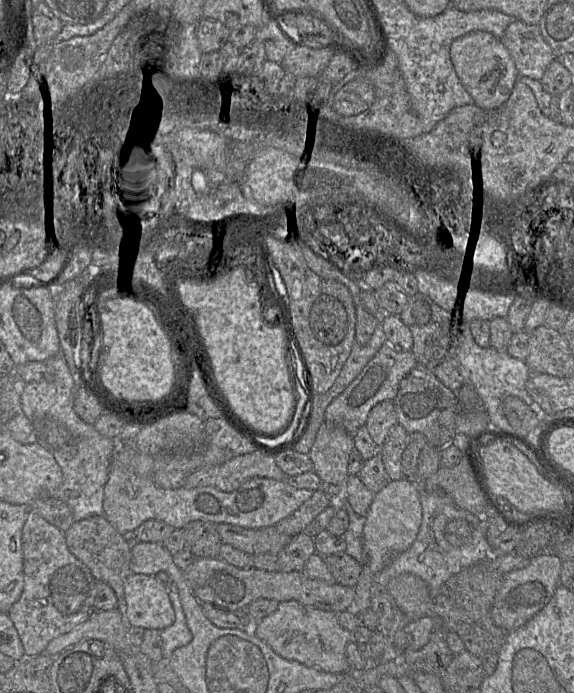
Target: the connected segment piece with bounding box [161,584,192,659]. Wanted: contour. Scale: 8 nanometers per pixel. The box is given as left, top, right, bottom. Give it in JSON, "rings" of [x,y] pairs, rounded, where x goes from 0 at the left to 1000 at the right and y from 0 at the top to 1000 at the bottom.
{"rings":[[[289,843],[289,847],[305,882],[303,899],[280,909],[284,949],[294,951],[303,938],[326,931],[334,924],[334,913],[324,898],[312,854],[305,844]]]}

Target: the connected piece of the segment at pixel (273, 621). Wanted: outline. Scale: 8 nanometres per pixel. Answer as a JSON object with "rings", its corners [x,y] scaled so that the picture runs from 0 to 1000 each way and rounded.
{"rings":[[[514,866],[490,869],[470,887],[439,902],[443,915],[490,948],[556,967],[599,973],[611,967],[603,932],[615,925],[615,913],[589,898],[587,885],[531,874]]]}

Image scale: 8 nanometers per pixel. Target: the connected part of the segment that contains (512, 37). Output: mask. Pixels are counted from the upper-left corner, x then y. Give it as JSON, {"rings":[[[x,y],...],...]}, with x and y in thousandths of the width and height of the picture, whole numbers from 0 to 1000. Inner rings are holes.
{"rings":[[[901,27],[883,39],[873,59],[889,76],[904,110],[943,115],[956,92],[969,85],[936,36]]]}

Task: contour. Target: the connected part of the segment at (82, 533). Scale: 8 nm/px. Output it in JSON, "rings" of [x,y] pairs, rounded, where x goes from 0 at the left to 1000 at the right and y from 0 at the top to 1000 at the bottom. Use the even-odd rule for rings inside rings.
{"rings":[[[160,745],[129,753],[113,768],[120,795],[157,823],[167,838],[188,843],[206,864],[206,877],[216,887],[216,848],[228,824],[230,785],[200,762],[183,745]]]}

